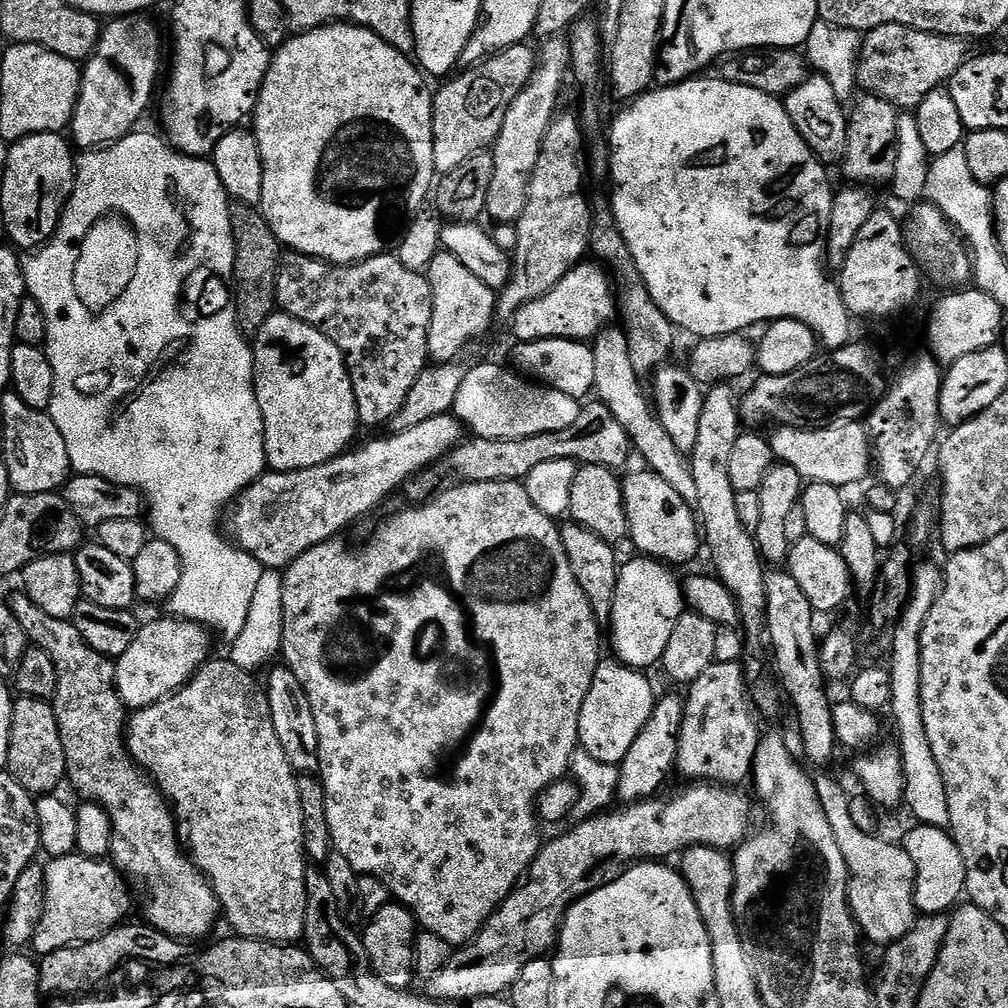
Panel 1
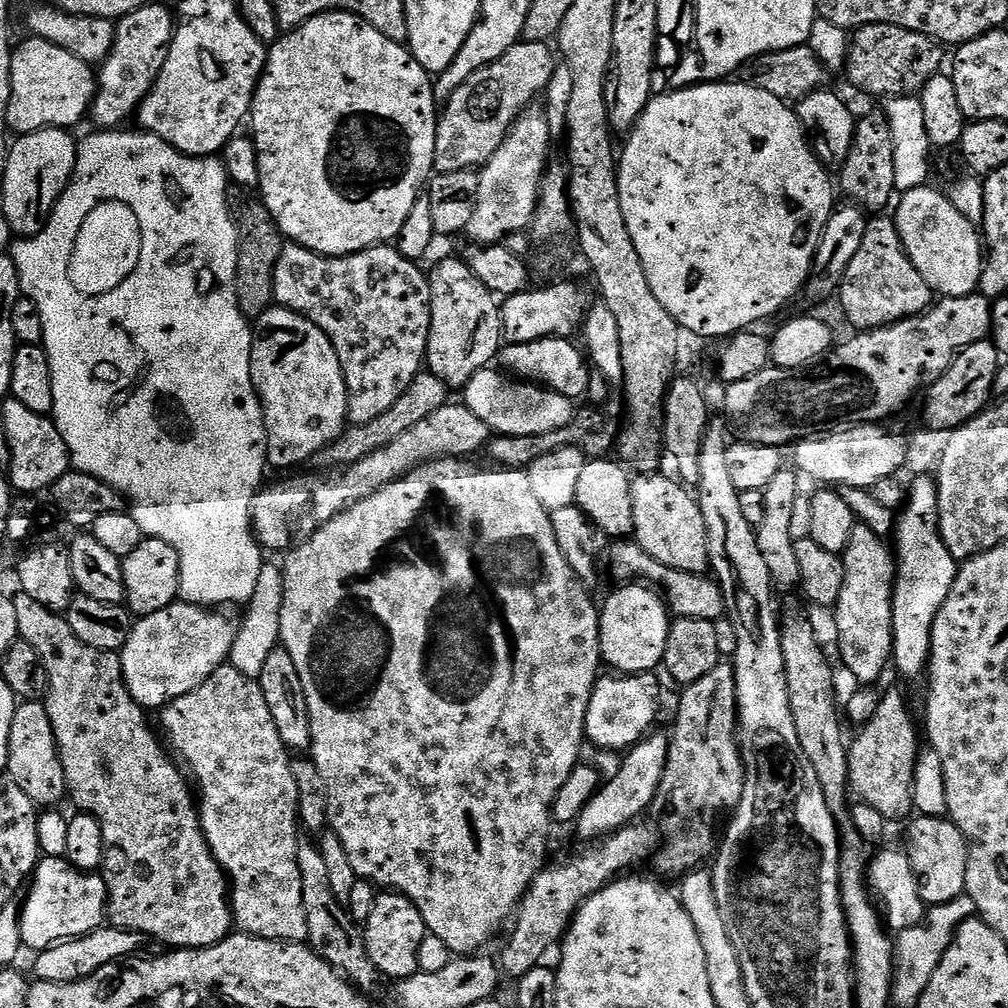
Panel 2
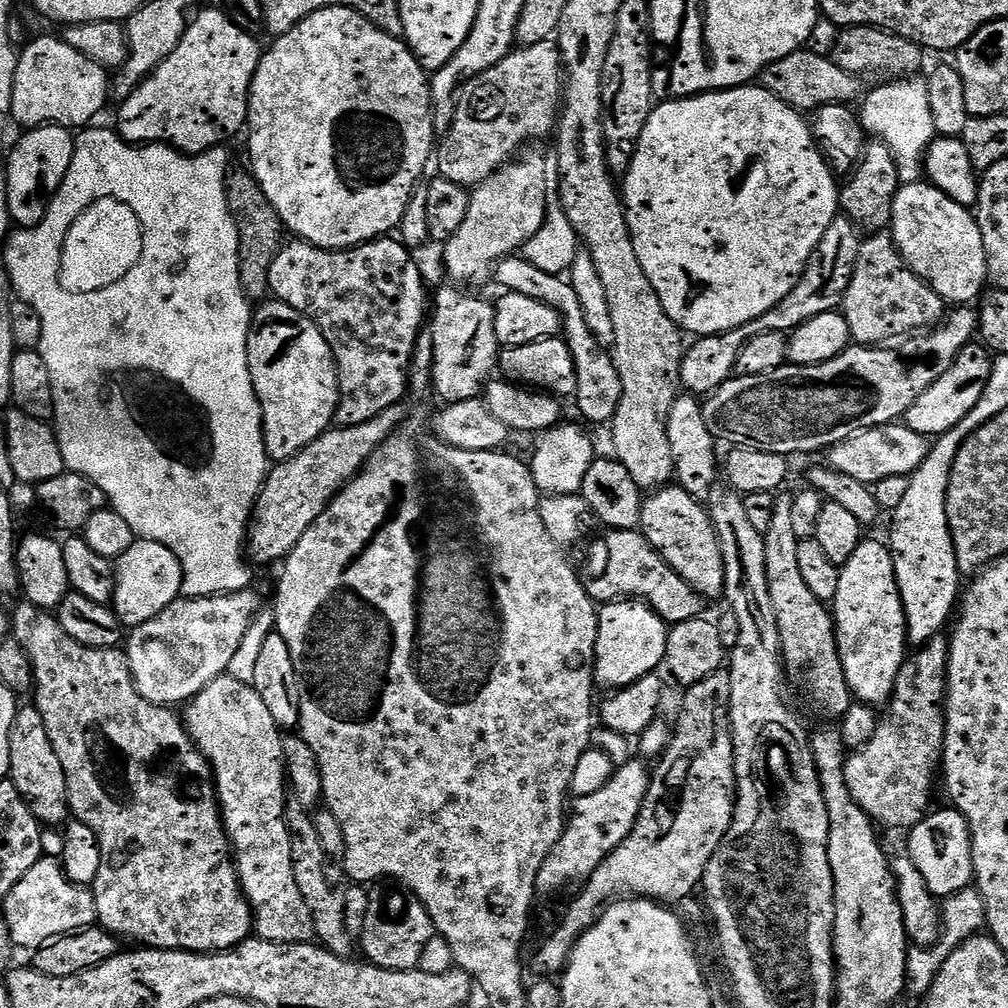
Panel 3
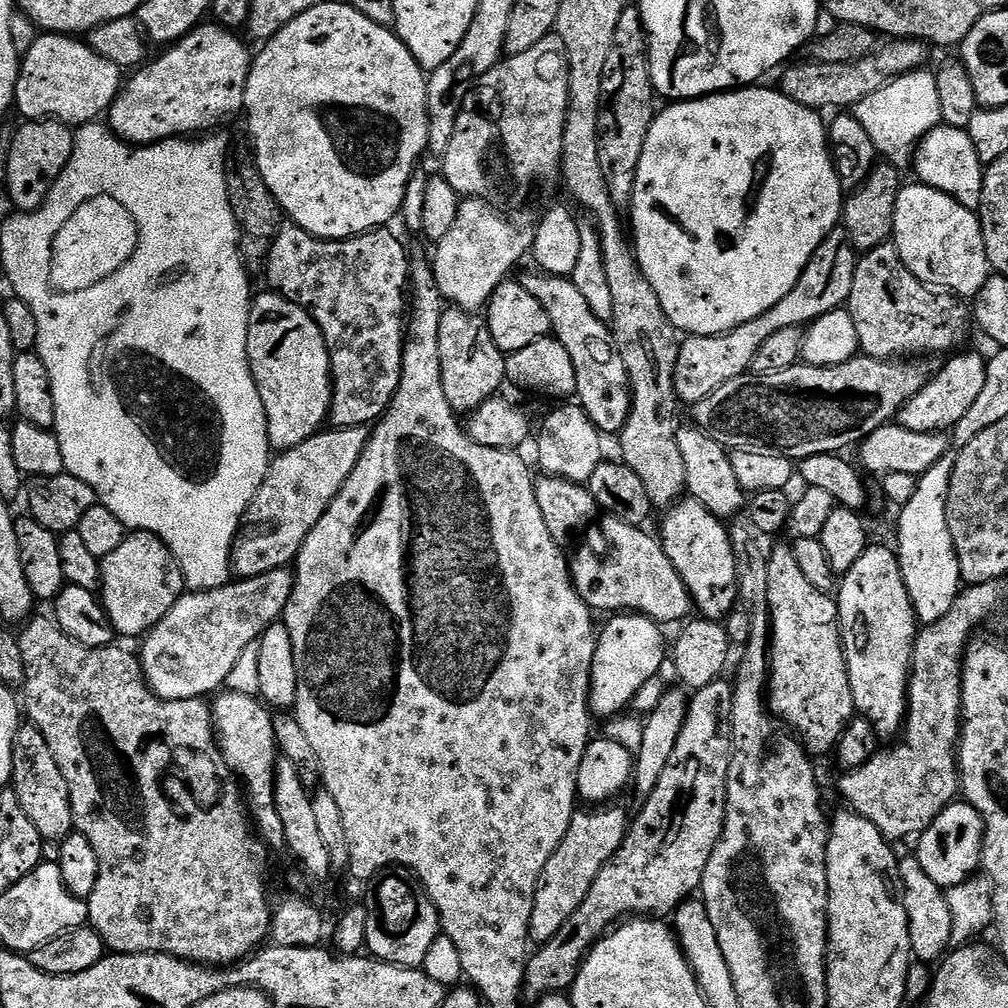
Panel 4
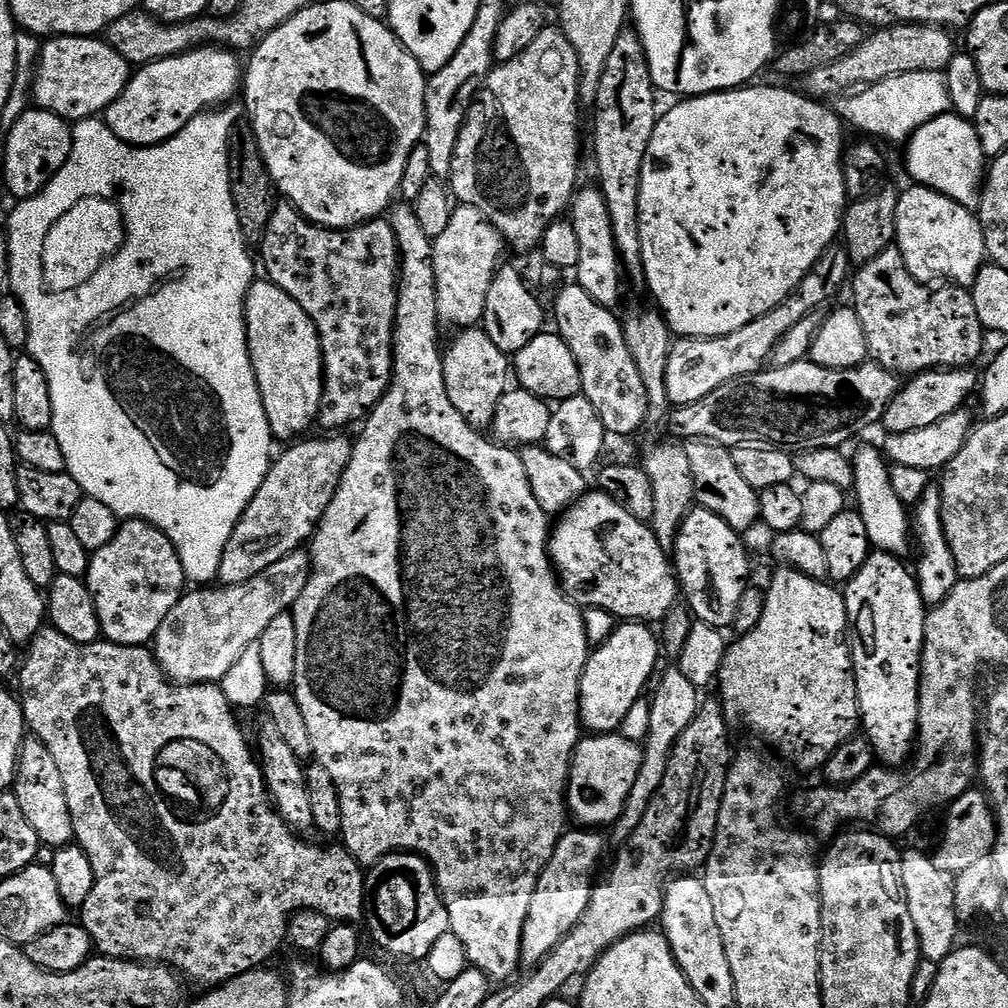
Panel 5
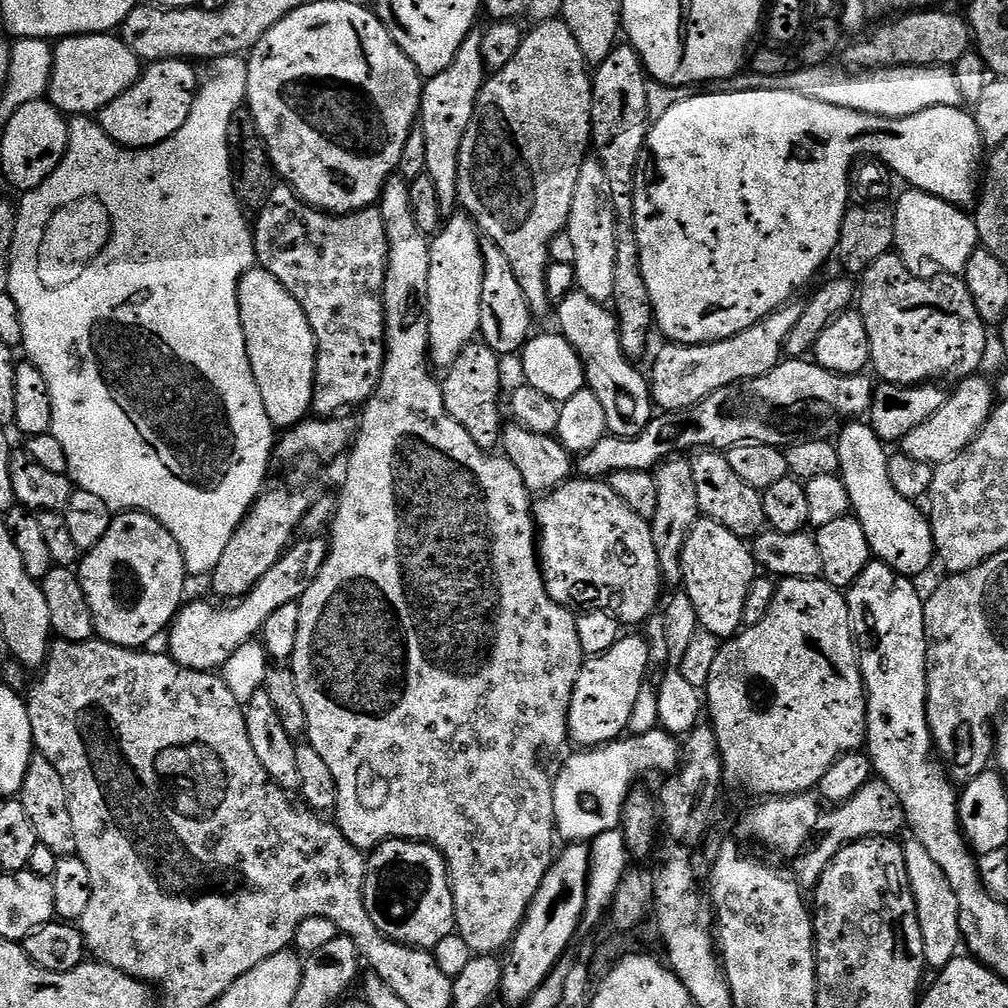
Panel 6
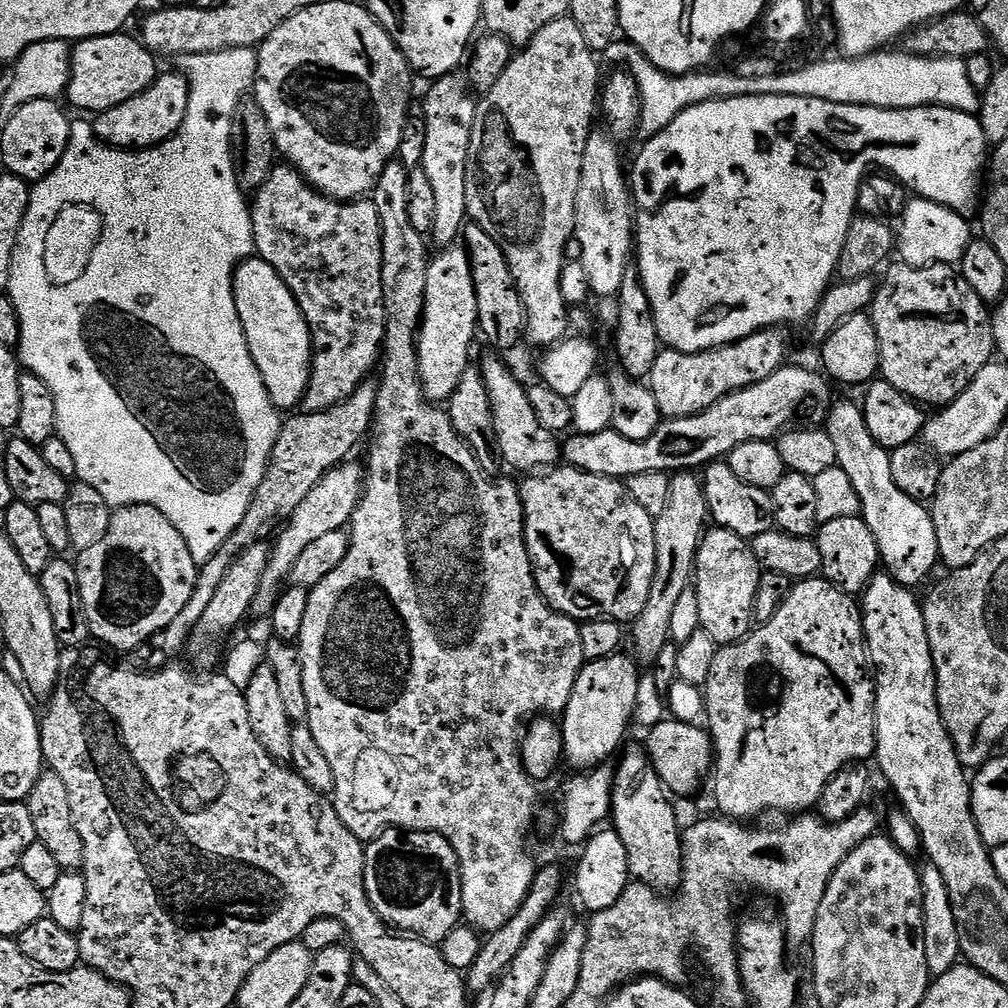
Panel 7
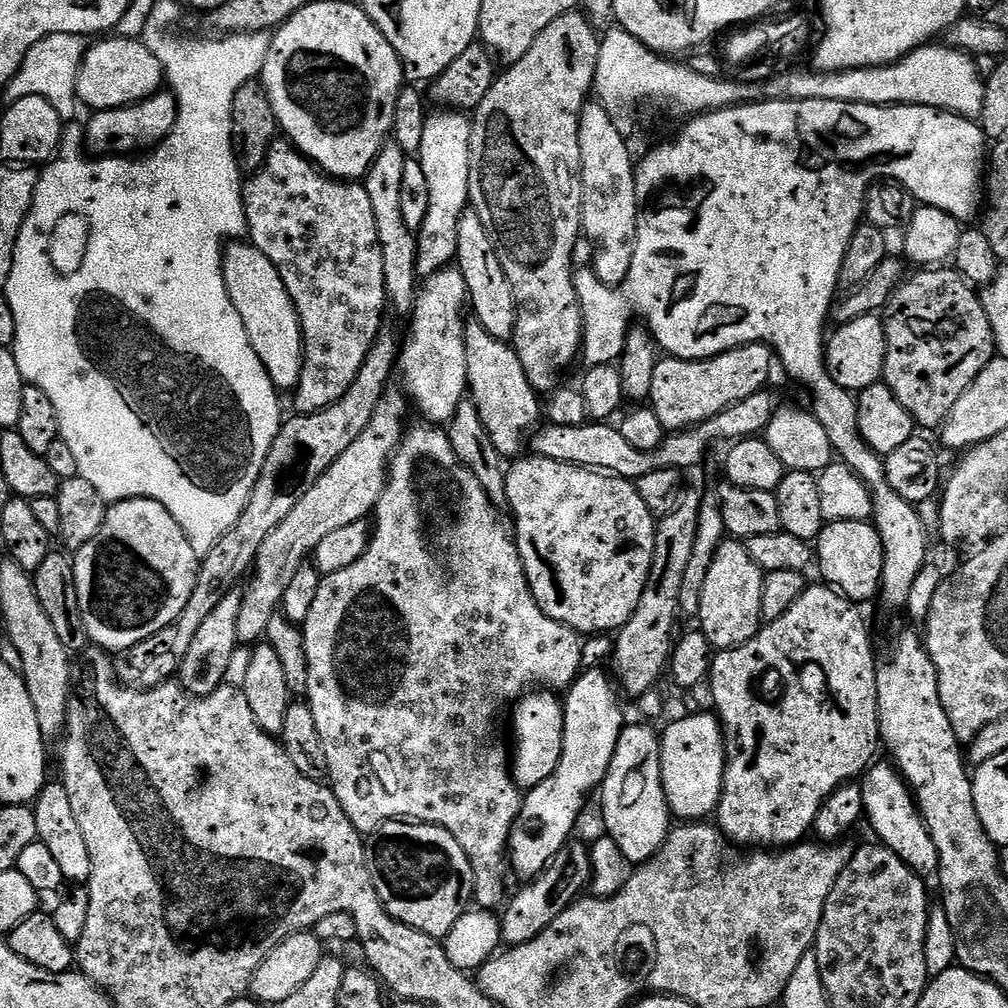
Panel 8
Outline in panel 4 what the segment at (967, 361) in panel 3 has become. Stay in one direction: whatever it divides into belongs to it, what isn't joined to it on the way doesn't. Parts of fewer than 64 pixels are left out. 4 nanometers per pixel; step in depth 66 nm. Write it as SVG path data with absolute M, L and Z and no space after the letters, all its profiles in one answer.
M961 351L961 356L953 355L944 369L937 371L932 379L928 380L914 398L905 402L898 413L898 423L901 428L915 432L938 432L951 430L959 422L970 406L978 399L978 394L985 385L988 361L976 352Z

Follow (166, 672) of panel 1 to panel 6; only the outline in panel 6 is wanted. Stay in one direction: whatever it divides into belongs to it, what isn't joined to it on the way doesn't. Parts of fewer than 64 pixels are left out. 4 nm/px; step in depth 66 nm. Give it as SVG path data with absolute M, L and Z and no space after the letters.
M316 534L309 535L308 540L297 539L270 570L266 570L266 578L254 586L245 596L232 602L207 604L204 600L185 603L176 614L167 629L168 648L172 659L177 660L184 668L195 672L210 672L223 669L224 663L238 650L238 646L251 644L263 633L266 618L274 614L281 606L295 604L310 590L314 578L322 570L328 558L330 544L327 539L319 540Z

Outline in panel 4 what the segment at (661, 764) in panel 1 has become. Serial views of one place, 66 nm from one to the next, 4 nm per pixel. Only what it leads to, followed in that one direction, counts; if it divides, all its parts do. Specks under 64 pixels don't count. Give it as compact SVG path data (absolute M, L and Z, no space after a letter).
M588 806L585 807L585 812L584 809L577 810L566 830L566 838L562 838L562 842L558 842L558 850L550 854L550 862L542 866L528 927L528 938L533 945L545 944L558 934L558 930L562 930L566 918L570 918L570 914L574 914L574 910L582 906L590 886L594 886L598 870L602 870L602 866L618 850L618 846L622 846L630 816L620 808L608 807L612 806Z

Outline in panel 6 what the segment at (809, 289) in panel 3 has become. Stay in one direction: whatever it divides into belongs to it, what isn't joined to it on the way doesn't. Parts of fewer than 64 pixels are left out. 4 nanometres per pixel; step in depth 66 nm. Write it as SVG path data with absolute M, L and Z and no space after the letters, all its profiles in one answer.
M789 302L737 336L715 340L712 344L665 343L650 371L653 405L664 412L681 412L726 386L765 376L777 368L786 356L786 338L790 338L790 330L798 326L798 318L804 313L804 304L796 303Z

